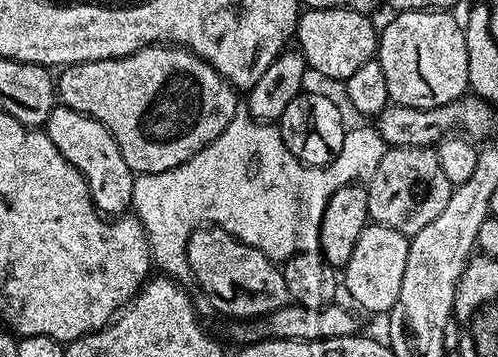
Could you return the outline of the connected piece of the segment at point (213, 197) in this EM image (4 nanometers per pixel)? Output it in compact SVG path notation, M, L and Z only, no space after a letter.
M246 112L236 113L235 119L201 152L197 152L185 164L169 172L156 174L137 174L133 184L131 206L134 217L145 228L147 243L156 267L164 275L171 276L176 272L175 261L187 253L187 241L193 231L204 225L205 220L217 220L225 232L239 238L245 244L257 248L265 257L276 264L282 264L295 254L319 250L319 233L321 216L325 216L325 204L337 188L352 184L366 183L377 172L381 156L388 149L386 140L379 134L374 125L351 126L348 129L341 152L327 166L304 166L285 148L278 125L270 122L259 122Z

